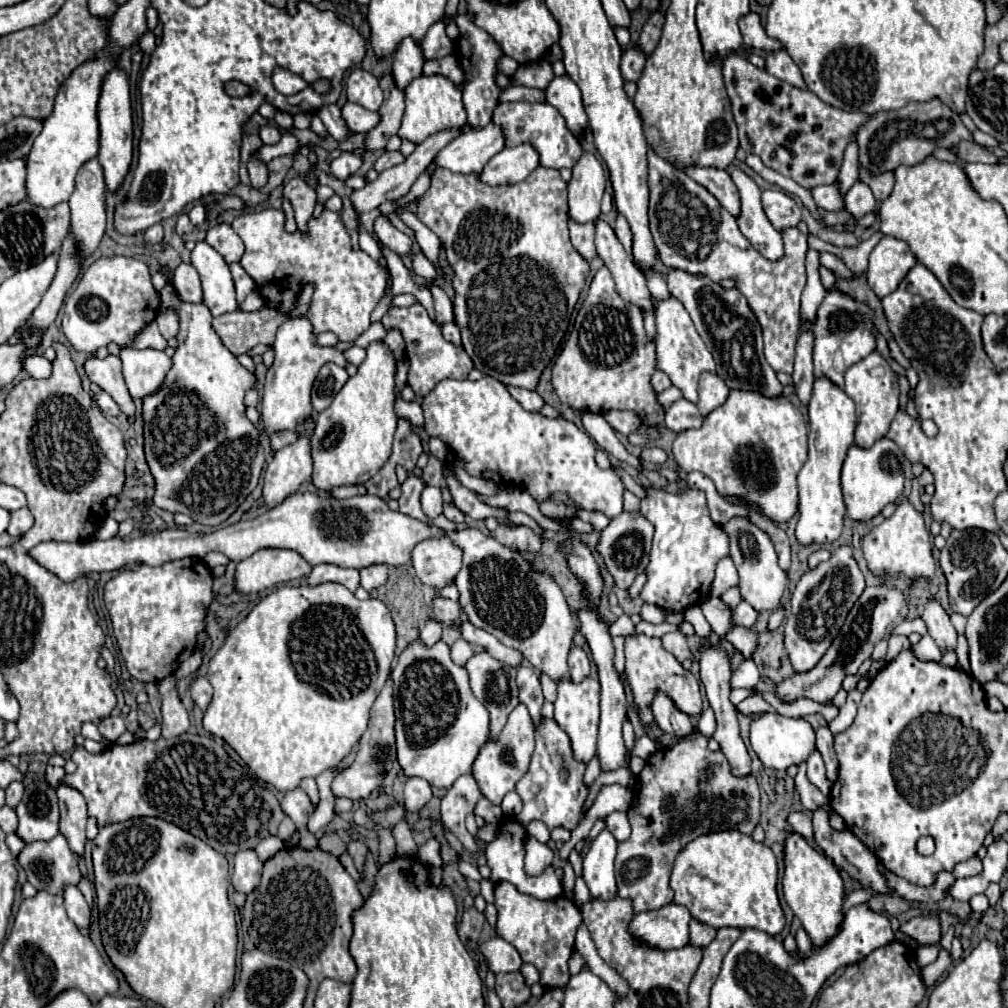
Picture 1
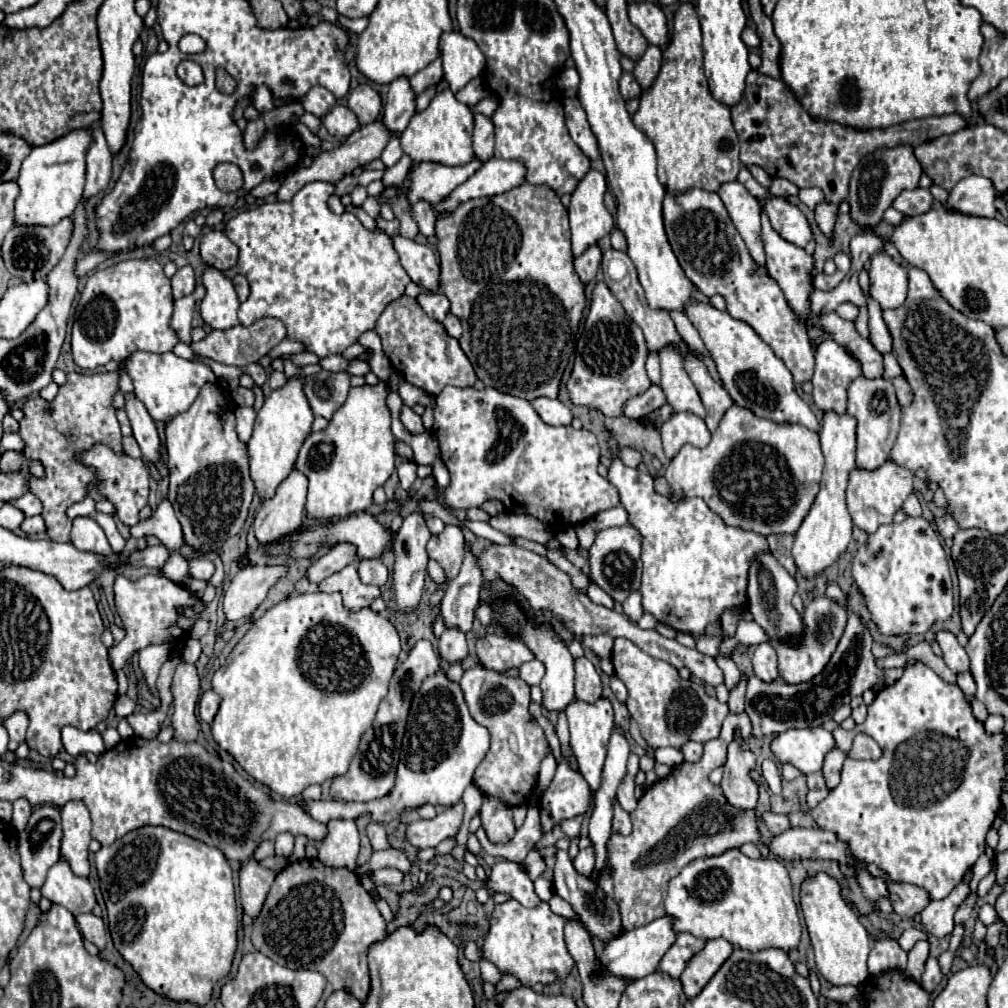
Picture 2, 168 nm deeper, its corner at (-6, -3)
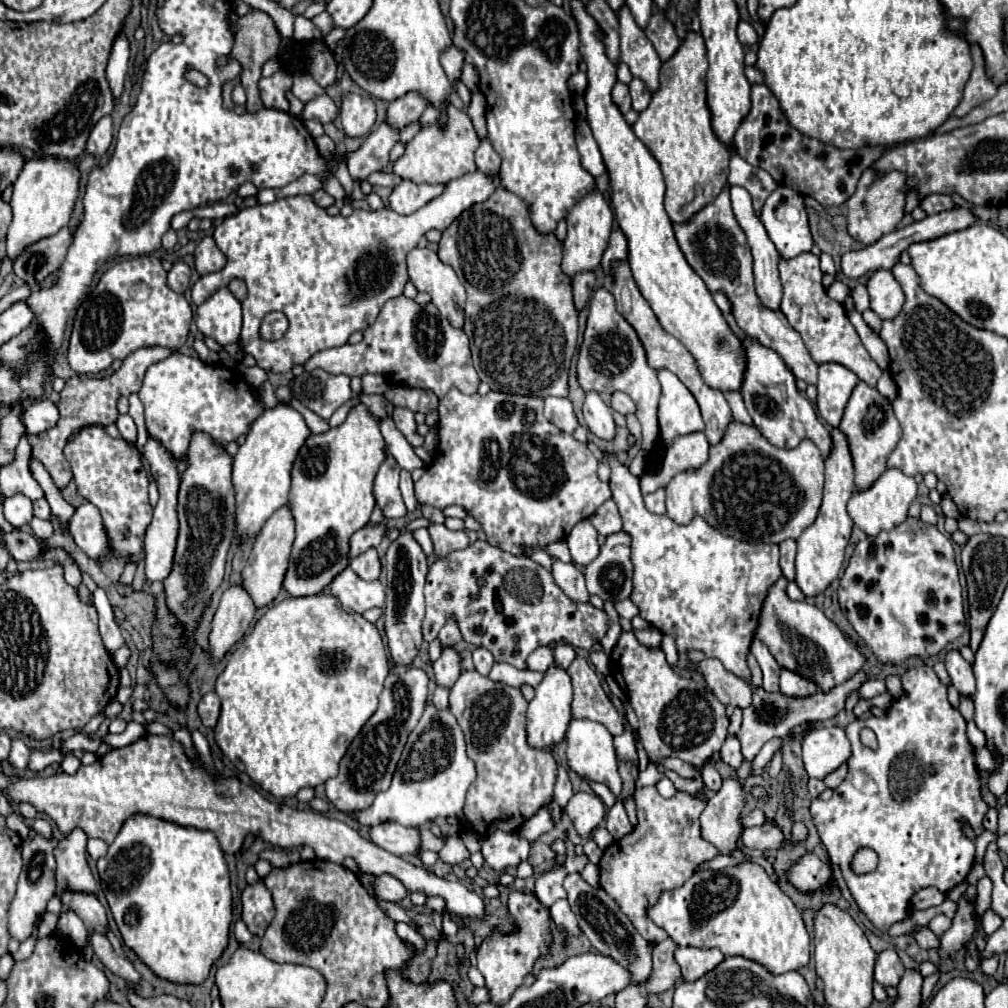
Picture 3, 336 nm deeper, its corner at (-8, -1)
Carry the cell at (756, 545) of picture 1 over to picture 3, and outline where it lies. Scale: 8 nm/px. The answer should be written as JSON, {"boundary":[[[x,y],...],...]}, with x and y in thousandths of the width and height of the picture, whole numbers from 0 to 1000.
{"boundary":[[[778,571],[764,583],[758,595],[750,633],[762,641],[764,649],[776,663],[796,669],[796,673],[804,673],[815,687],[823,687],[827,681],[843,675],[857,659],[857,651],[839,635],[835,625],[817,611],[815,605],[800,597],[786,597],[780,591]]]}

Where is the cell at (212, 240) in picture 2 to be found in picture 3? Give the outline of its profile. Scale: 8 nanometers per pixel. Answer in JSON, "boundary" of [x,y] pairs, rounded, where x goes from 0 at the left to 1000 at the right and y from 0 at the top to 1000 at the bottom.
{"boundary":[[[208,234],[200,236],[198,242],[192,248],[192,264],[194,264],[194,270],[198,274],[208,272],[208,270],[216,270],[216,268],[220,268],[222,262],[224,262],[224,254],[216,248],[216,244],[212,242],[212,238]]]}

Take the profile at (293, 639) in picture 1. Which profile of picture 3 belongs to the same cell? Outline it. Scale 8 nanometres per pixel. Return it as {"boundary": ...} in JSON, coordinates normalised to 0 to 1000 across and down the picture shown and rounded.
{"boundary":[[[327,589],[284,593],[278,599],[266,603],[266,607],[252,619],[250,629],[244,631],[242,635],[238,635],[236,643],[232,645],[232,649],[226,655],[224,665],[214,675],[214,688],[220,694],[220,708],[212,722],[214,736],[238,766],[244,766],[250,772],[250,776],[254,776],[260,784],[268,786],[274,792],[294,790],[294,786],[298,782],[306,782],[306,780],[313,782],[315,778],[321,778],[325,772],[331,772],[335,768],[335,758],[337,758],[343,742],[347,740],[351,730],[357,726],[357,722],[365,716],[365,712],[371,708],[371,704],[375,702],[375,690],[379,687],[379,679],[381,679],[381,673],[385,671],[385,667],[387,667],[385,647],[383,647],[383,641],[371,619],[363,617],[357,609],[341,607],[337,597]]]}

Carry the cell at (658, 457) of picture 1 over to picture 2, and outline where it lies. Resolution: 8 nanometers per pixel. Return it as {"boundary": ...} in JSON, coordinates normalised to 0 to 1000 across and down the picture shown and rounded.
{"boundary":[[[617,444],[615,446],[615,454],[625,464],[631,464],[637,458],[637,450],[633,446],[629,446],[629,444]]]}

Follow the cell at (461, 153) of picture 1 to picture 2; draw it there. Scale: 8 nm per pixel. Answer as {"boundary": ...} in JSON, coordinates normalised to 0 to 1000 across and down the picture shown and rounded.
{"boundary":[[[470,155],[464,163],[458,163],[456,167],[444,167],[442,163],[429,163],[429,161],[415,163],[415,167],[409,173],[405,173],[401,181],[401,185],[407,187],[403,196],[405,200],[425,198],[429,202],[435,202],[452,185],[464,179],[476,165],[478,161],[474,155]]]}

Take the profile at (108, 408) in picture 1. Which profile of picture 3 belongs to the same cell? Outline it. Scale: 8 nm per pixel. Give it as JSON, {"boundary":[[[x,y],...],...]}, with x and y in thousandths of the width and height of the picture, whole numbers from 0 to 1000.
{"boundary":[[[121,411],[117,417],[115,417],[115,423],[117,423],[117,427],[119,427],[119,433],[123,435],[123,437],[127,437],[127,438],[135,438],[135,421],[133,421],[133,417],[129,415],[129,411]]]}

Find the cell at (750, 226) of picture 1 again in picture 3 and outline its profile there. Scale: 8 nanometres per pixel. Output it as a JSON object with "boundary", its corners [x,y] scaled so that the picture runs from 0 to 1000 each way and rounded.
{"boundary":[[[798,250],[784,258],[774,258],[774,278],[778,284],[778,296],[774,308],[782,315],[784,323],[796,333],[810,361],[831,359],[841,367],[845,367],[861,383],[869,383],[871,375],[875,373],[873,363],[863,355],[861,347],[857,345],[851,329],[841,317],[839,306],[833,300],[821,296],[813,276],[815,276],[813,256],[808,254],[806,250]]]}

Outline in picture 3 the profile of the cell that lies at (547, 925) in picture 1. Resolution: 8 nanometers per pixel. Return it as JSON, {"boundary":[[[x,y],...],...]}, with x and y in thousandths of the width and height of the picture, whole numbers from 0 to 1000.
{"boundary":[[[508,885],[504,893],[504,901],[506,901],[506,907],[512,911],[516,923],[510,925],[508,929],[498,929],[490,925],[474,940],[474,962],[482,972],[486,994],[492,998],[498,998],[506,992],[510,982],[518,976],[520,968],[528,964],[530,952],[544,944],[544,935],[546,935],[546,925],[544,925],[546,907],[544,907],[544,901],[538,899],[530,887]]]}

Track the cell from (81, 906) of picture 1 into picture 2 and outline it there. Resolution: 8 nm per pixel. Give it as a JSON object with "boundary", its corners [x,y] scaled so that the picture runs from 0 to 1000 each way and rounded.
{"boundary":[[[89,905],[89,907],[79,907],[79,909],[75,911],[75,915],[77,915],[77,919],[79,919],[79,925],[81,925],[83,933],[93,935],[93,937],[101,942],[103,937],[105,937],[103,915],[101,915],[101,911]]]}

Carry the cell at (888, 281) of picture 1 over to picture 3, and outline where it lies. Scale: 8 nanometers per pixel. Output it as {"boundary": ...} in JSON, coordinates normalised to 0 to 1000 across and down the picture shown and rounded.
{"boundary":[[[871,268],[861,278],[863,292],[863,308],[867,308],[873,317],[889,315],[897,304],[897,290],[893,282],[887,278],[885,270]]]}

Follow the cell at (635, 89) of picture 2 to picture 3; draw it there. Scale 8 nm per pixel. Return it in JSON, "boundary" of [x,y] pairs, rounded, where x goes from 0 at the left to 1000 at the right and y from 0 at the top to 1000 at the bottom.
{"boundary":[[[611,81],[607,87],[607,99],[609,103],[615,107],[617,113],[621,113],[625,109],[625,93],[623,93],[623,85],[617,81]]]}

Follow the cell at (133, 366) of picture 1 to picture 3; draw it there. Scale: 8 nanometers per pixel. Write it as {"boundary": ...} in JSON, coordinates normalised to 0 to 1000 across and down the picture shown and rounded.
{"boundary":[[[177,349],[147,365],[137,393],[143,401],[147,433],[171,454],[185,454],[192,429],[204,429],[212,440],[224,442],[244,431],[248,421],[262,407],[258,391],[254,391],[240,371],[216,361],[206,363],[198,355],[188,355]]]}

